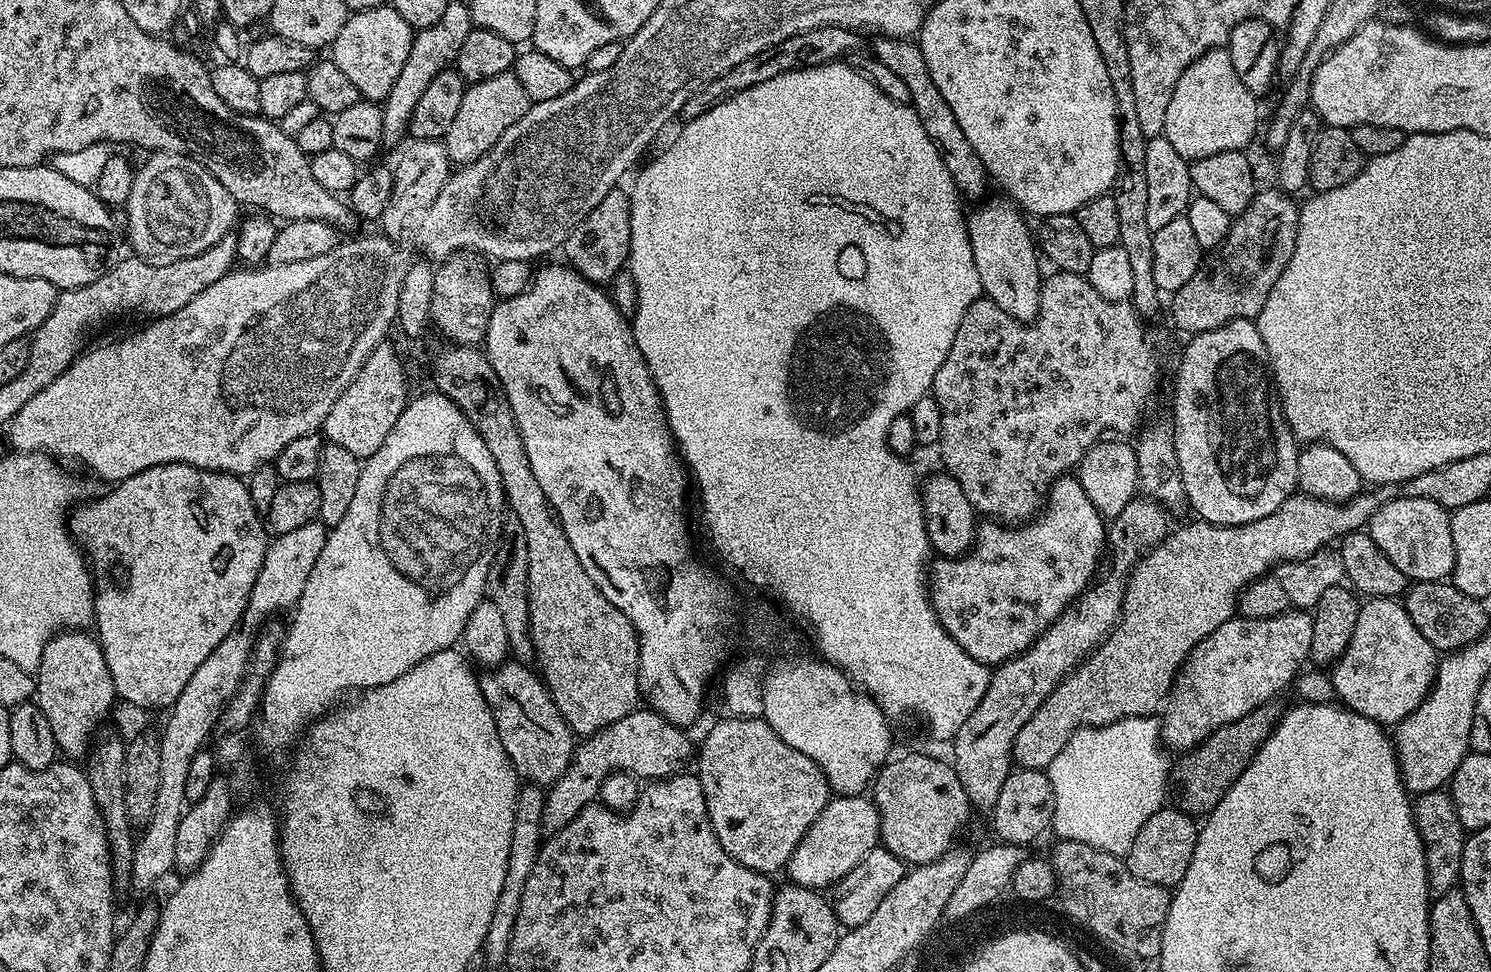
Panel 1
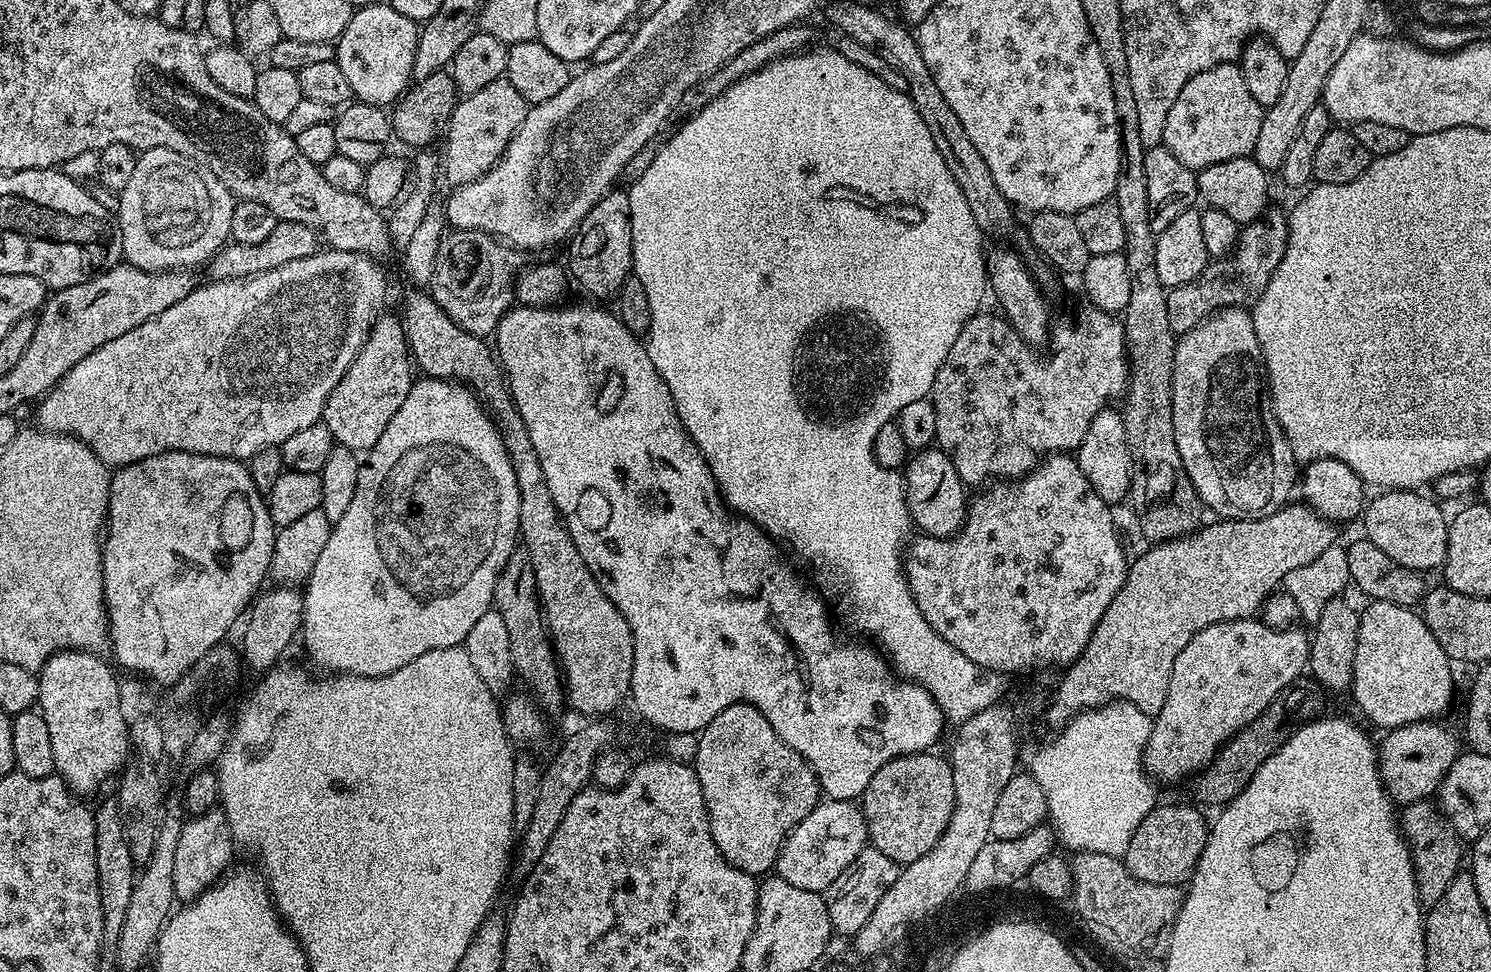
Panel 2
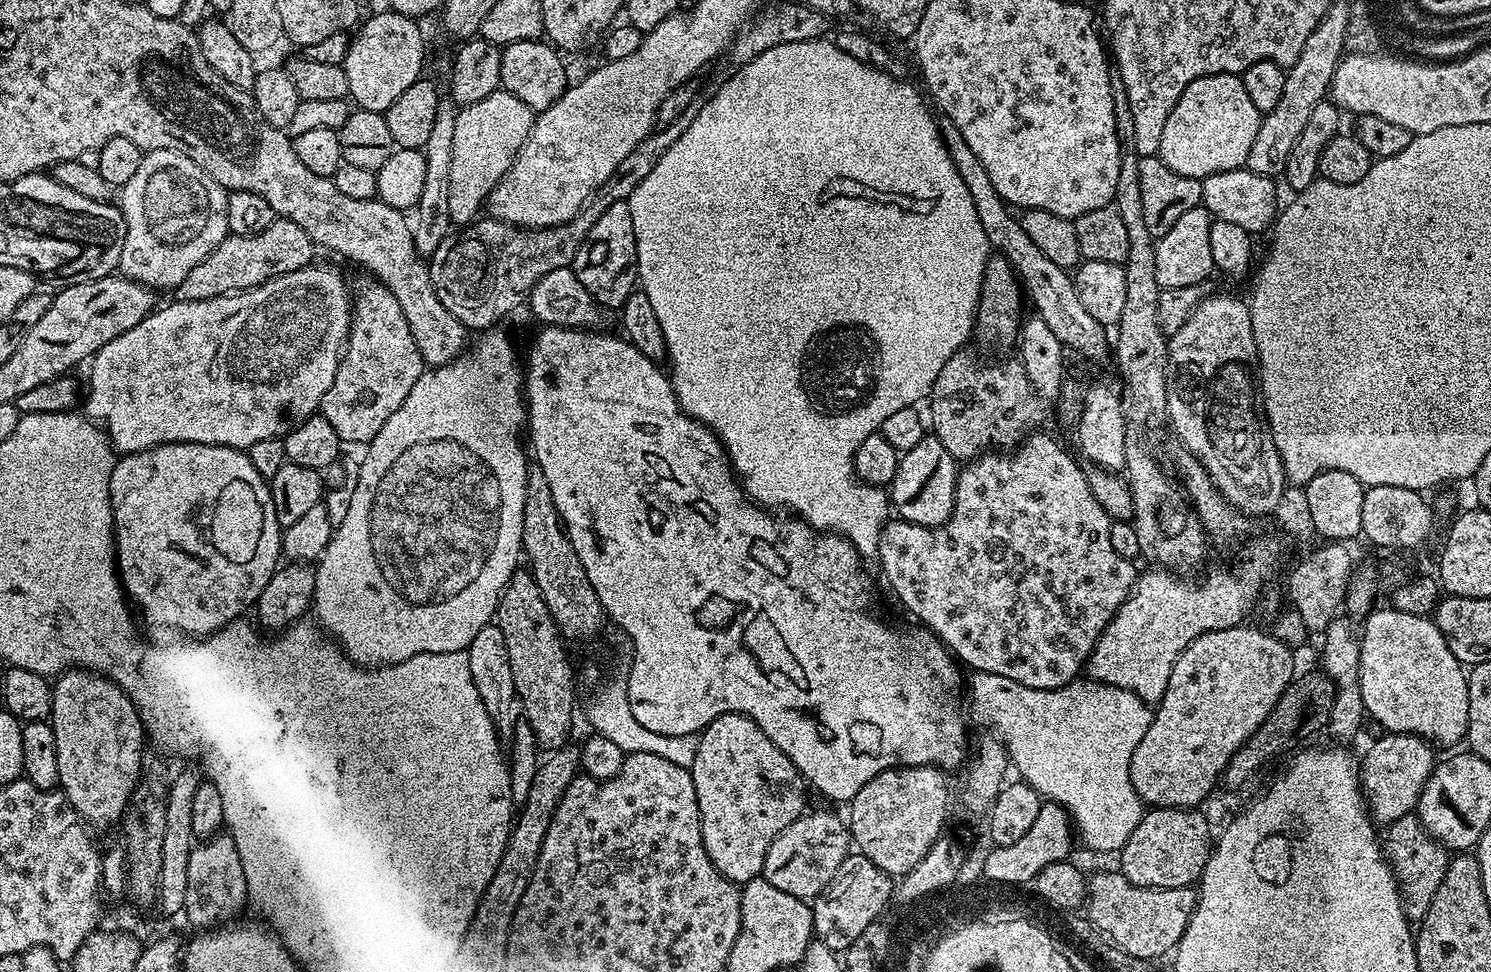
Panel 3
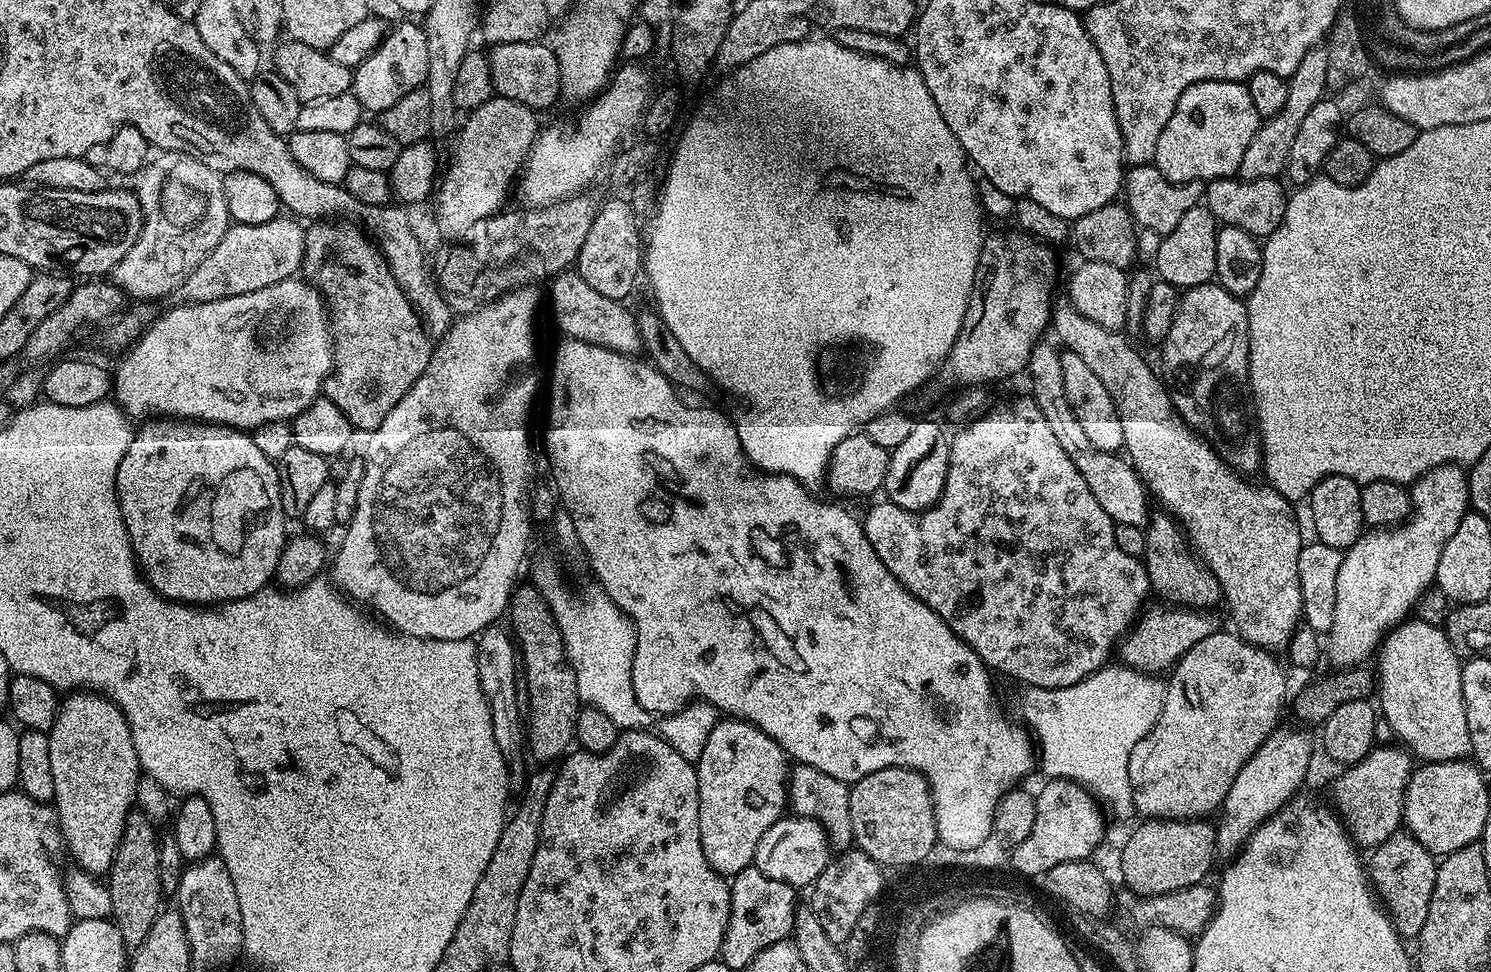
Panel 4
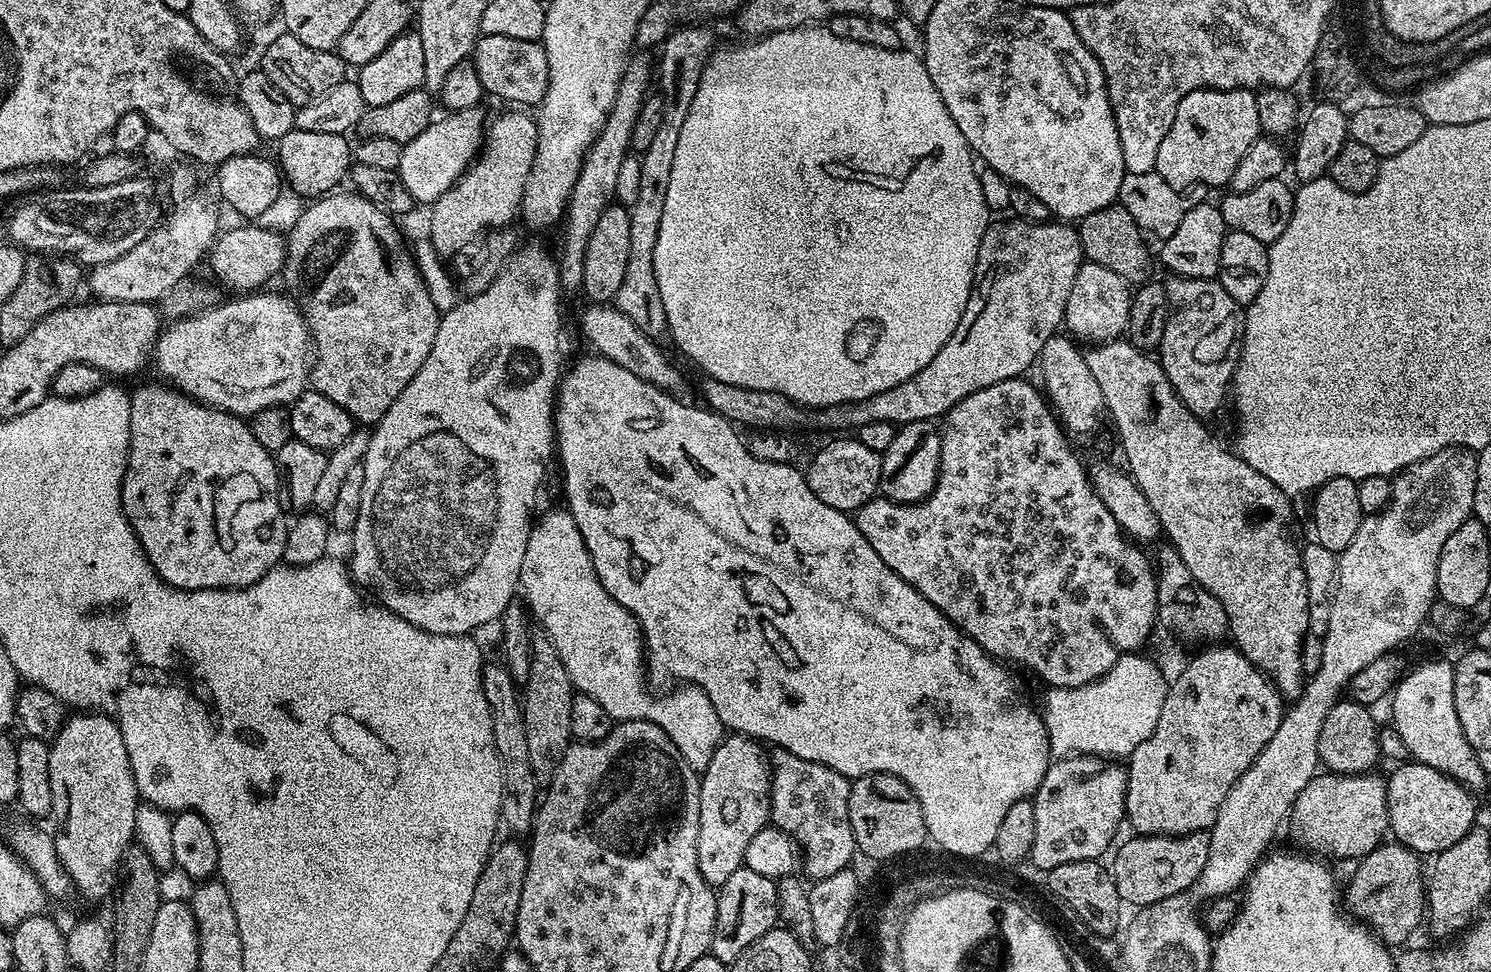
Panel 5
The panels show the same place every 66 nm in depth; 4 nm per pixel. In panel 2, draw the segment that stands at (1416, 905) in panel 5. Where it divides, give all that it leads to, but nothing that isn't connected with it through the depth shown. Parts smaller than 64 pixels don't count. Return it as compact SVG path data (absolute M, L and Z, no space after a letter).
M1431 799L1403 805L1398 812L1398 823L1412 855L1416 889L1420 895L1421 905L1425 909L1433 908L1438 898L1446 894L1446 886L1450 886L1450 882L1454 882L1454 878L1461 875L1460 847L1462 847L1462 841L1448 824L1444 813Z

